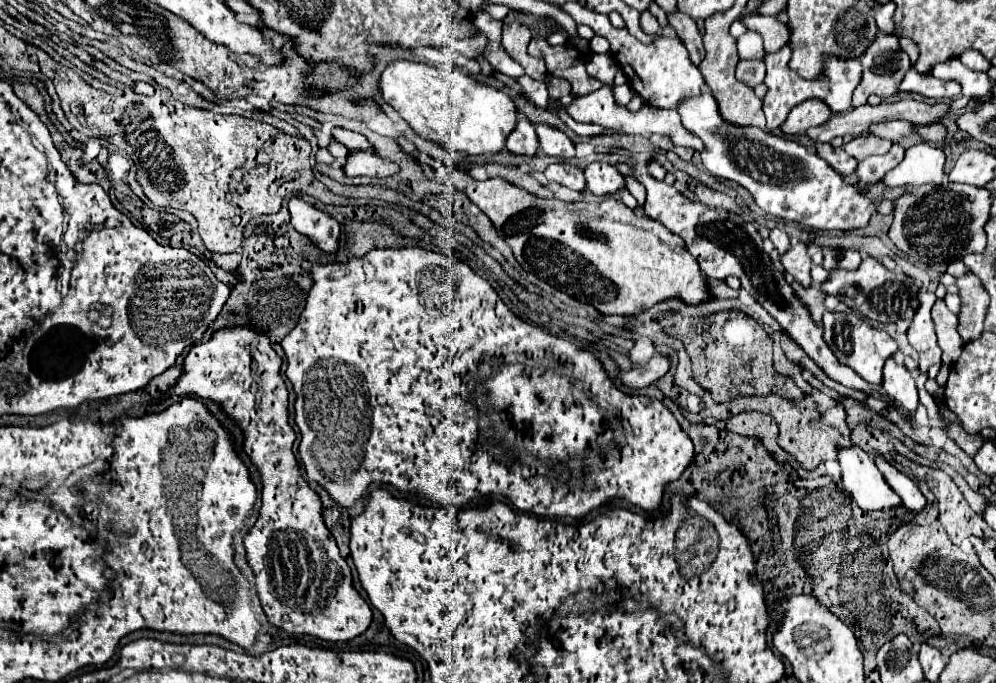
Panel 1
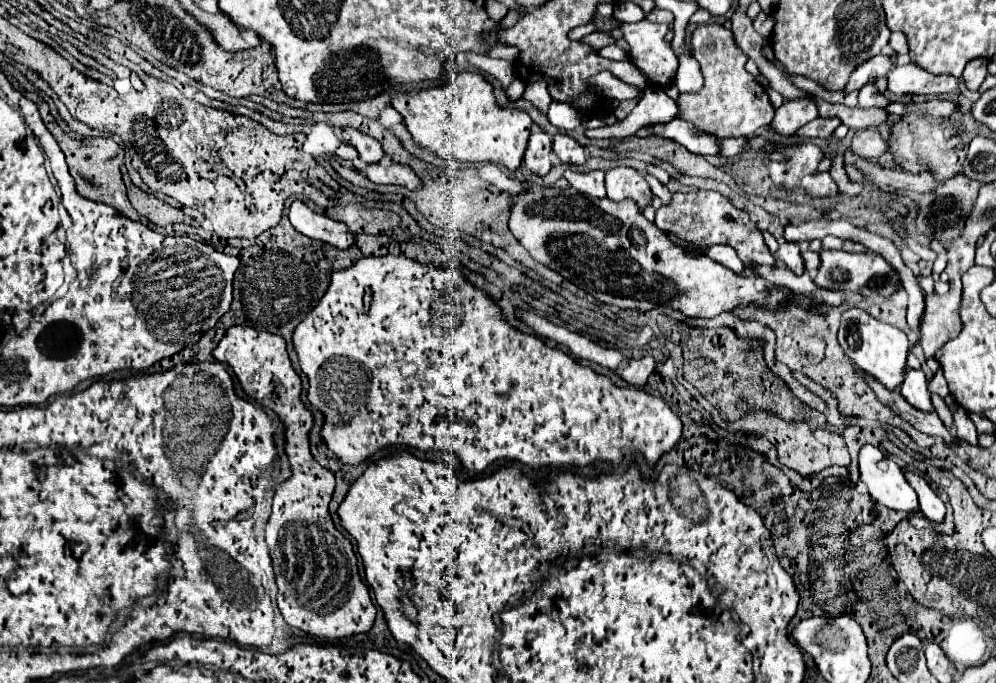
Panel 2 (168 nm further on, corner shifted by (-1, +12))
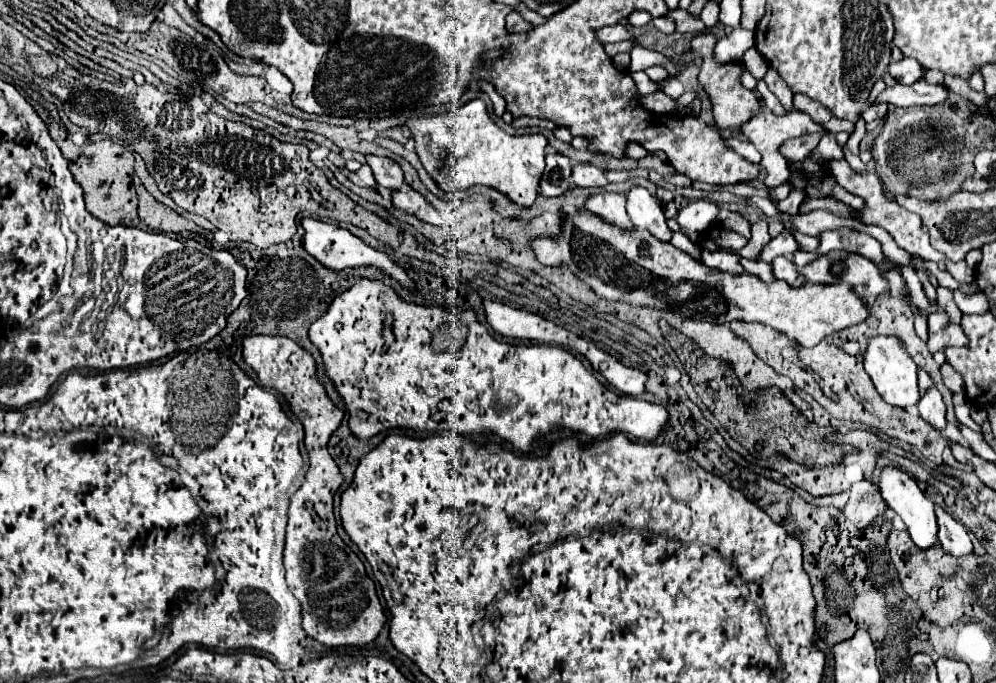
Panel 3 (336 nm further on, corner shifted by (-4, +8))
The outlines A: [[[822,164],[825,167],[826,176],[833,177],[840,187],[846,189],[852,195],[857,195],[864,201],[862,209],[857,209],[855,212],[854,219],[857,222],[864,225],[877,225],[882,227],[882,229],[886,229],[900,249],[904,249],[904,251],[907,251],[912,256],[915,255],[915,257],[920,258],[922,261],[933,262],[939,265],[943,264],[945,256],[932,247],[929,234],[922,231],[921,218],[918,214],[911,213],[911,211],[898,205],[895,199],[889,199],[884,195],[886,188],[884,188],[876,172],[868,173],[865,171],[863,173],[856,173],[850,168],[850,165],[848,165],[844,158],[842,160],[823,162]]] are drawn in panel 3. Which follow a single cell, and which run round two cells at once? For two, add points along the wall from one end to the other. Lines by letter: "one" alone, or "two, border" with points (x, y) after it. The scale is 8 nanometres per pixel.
A: one

